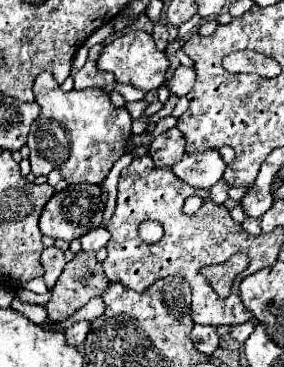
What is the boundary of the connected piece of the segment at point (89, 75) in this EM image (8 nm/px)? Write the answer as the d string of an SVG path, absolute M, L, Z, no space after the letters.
M87 61L83 65L83 69L79 69L79 73L75 75L75 89L89 89L89 87L109 87L115 83L113 73L107 71L99 71L95 61Z

